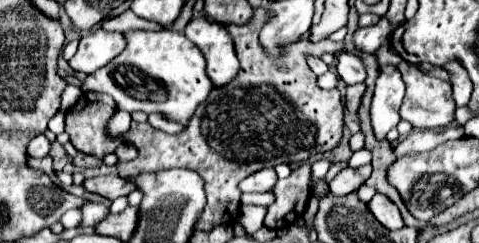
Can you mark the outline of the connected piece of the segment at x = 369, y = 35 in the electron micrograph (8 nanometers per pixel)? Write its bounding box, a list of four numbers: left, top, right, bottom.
[353,17,395,53]

